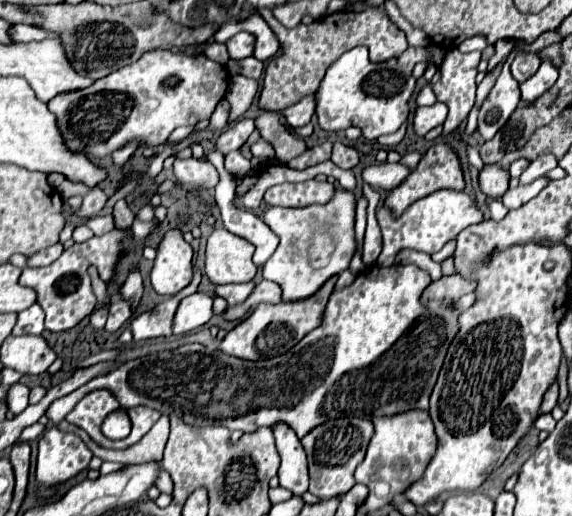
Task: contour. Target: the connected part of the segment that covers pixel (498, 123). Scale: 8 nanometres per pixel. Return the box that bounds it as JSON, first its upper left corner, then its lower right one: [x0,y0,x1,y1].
[479,40,528,139]

